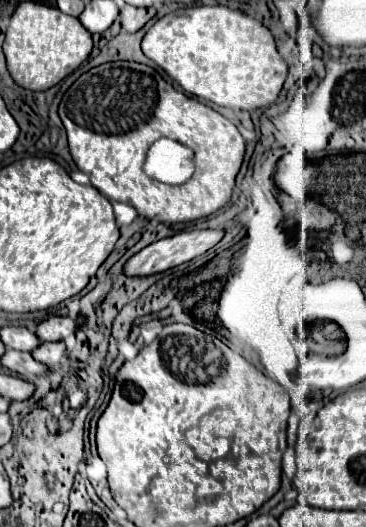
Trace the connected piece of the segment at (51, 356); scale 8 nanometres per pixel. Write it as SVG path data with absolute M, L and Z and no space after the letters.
M42 342L40 348L36 348L32 352L32 356L38 362L48 364L50 368L56 368L62 362L62 358L66 356L66 352L68 352L68 348L66 348L64 342Z

